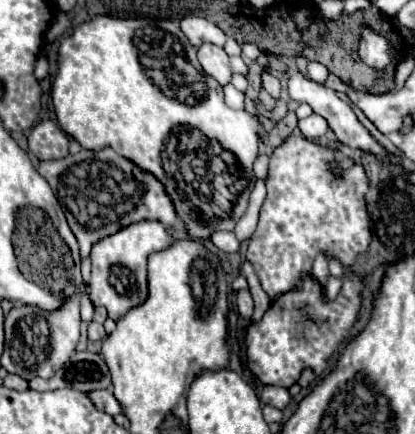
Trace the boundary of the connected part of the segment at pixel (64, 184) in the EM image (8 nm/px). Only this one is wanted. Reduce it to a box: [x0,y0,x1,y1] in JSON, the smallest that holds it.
[37,147,179,257]

